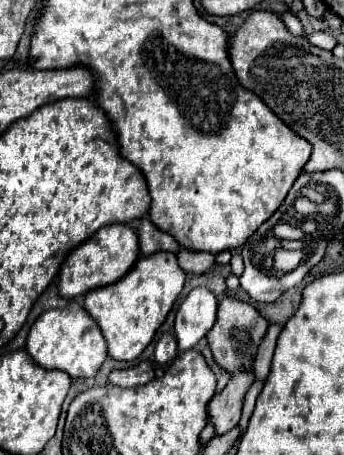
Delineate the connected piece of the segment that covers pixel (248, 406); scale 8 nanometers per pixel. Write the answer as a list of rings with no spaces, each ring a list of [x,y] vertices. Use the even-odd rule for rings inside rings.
[[[255,380],[252,386],[248,389],[244,399],[242,415],[239,421],[239,424],[241,424],[241,428],[245,428],[245,426],[248,425],[249,419],[255,407],[257,396],[261,392],[264,383],[265,380]]]

